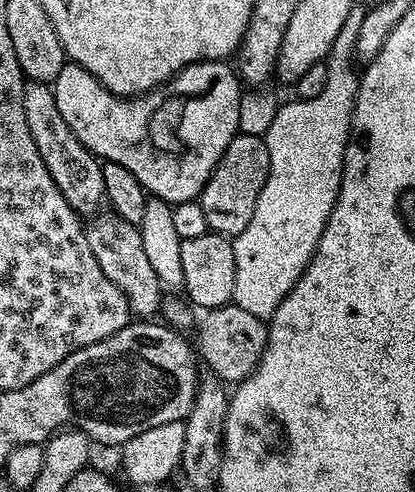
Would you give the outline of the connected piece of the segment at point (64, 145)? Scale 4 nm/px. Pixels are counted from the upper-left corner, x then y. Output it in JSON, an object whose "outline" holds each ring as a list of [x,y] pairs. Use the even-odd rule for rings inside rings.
{"outline":[[[27,81],[23,86],[23,106],[25,123],[29,123],[29,135],[33,135],[33,143],[37,143],[37,151],[41,159],[45,159],[45,167],[49,167],[49,175],[53,175],[53,183],[57,183],[57,191],[65,195],[65,203],[69,203],[80,218],[94,218],[107,200],[100,158],[88,151],[73,131],[69,131],[69,123],[65,123],[57,107],[55,91],[50,84]]]}

